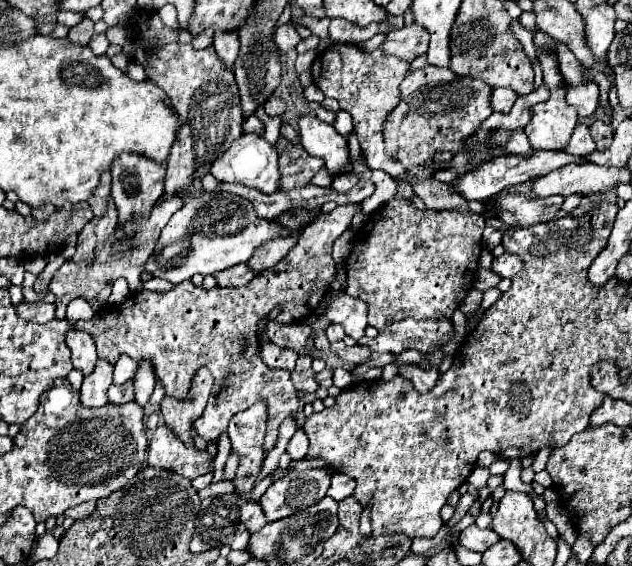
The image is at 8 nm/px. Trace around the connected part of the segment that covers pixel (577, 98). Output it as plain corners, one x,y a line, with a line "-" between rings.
589,82
589,84
581,84
581,86
569,86
567,90
569,92
567,92
565,100
567,100
567,104
573,104
577,108
579,117
587,117
595,112
597,98
599,98
597,84

